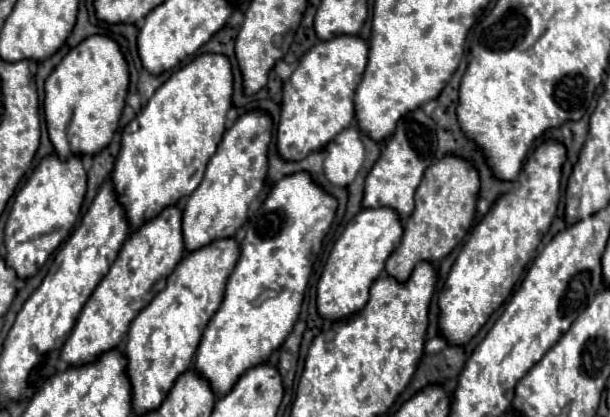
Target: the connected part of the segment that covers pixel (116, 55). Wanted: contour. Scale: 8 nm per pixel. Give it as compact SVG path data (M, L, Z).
M94 34L74 46L46 80L44 114L48 136L58 156L96 154L106 148L118 128L128 92L128 64L120 44L106 36Z

